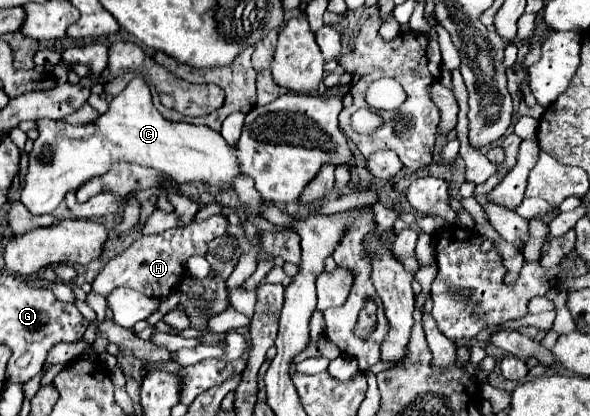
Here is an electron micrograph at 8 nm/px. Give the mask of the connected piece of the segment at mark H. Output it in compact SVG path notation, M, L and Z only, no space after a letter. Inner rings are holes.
M222 214L210 216L202 222L192 222L186 228L170 228L158 236L142 236L136 240L124 254L112 258L104 270L98 274L98 278L92 282L92 290L100 296L108 296L114 288L126 286L132 290L138 290L146 296L164 298L172 294L172 288L176 290L180 280L186 272L186 260L194 254L204 256L208 242L216 236L226 234L226 218Z

